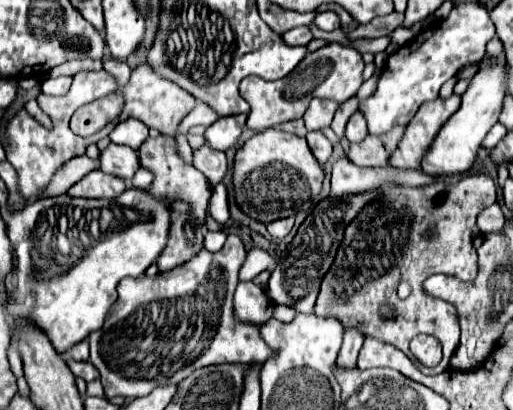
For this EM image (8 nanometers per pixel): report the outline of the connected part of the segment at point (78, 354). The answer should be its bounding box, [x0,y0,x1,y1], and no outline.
[68,339,88,361]

